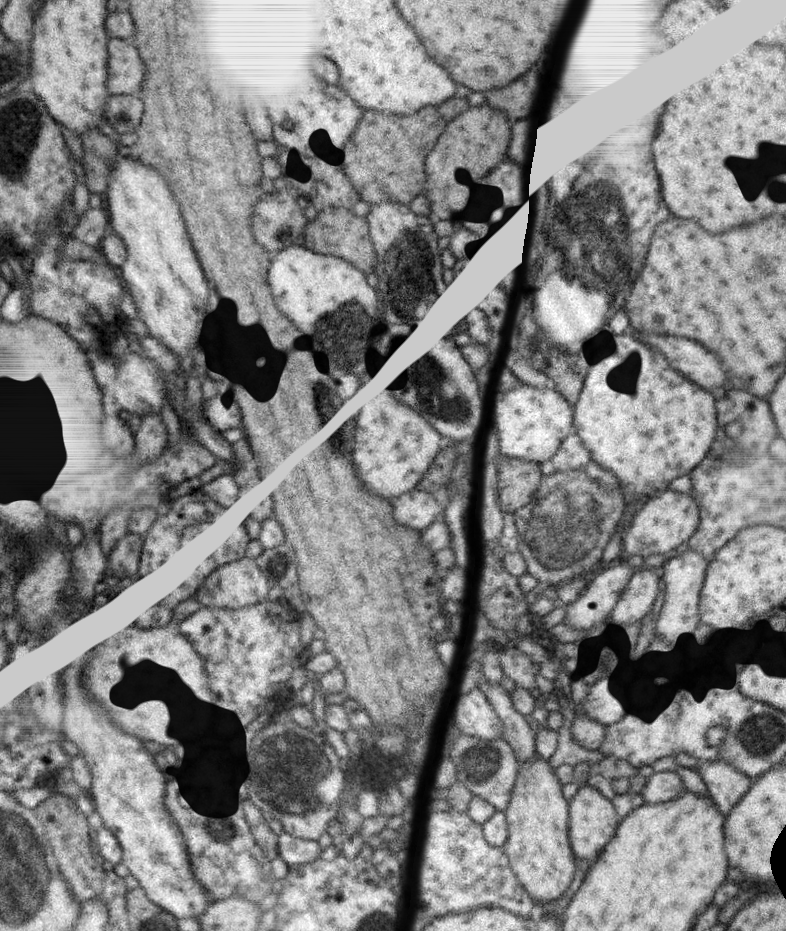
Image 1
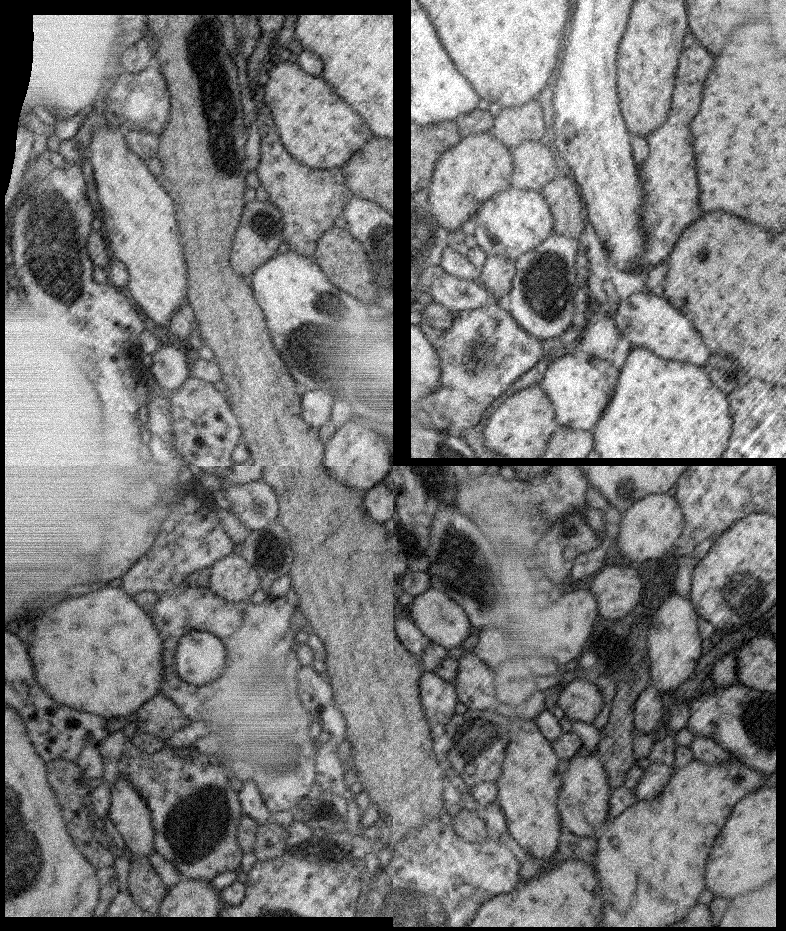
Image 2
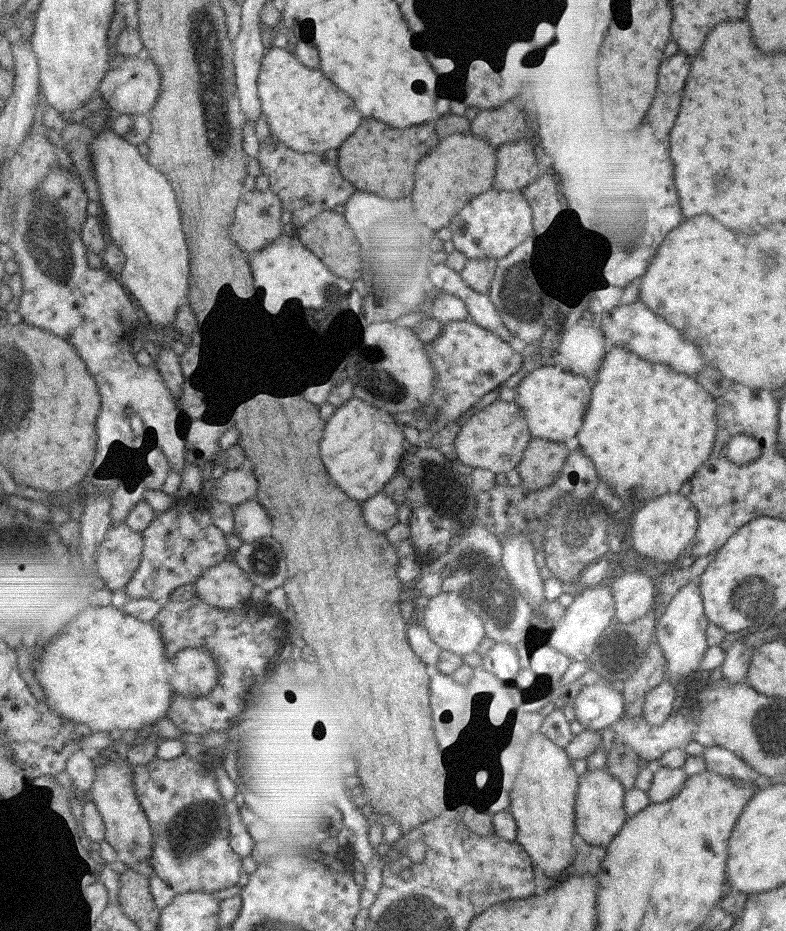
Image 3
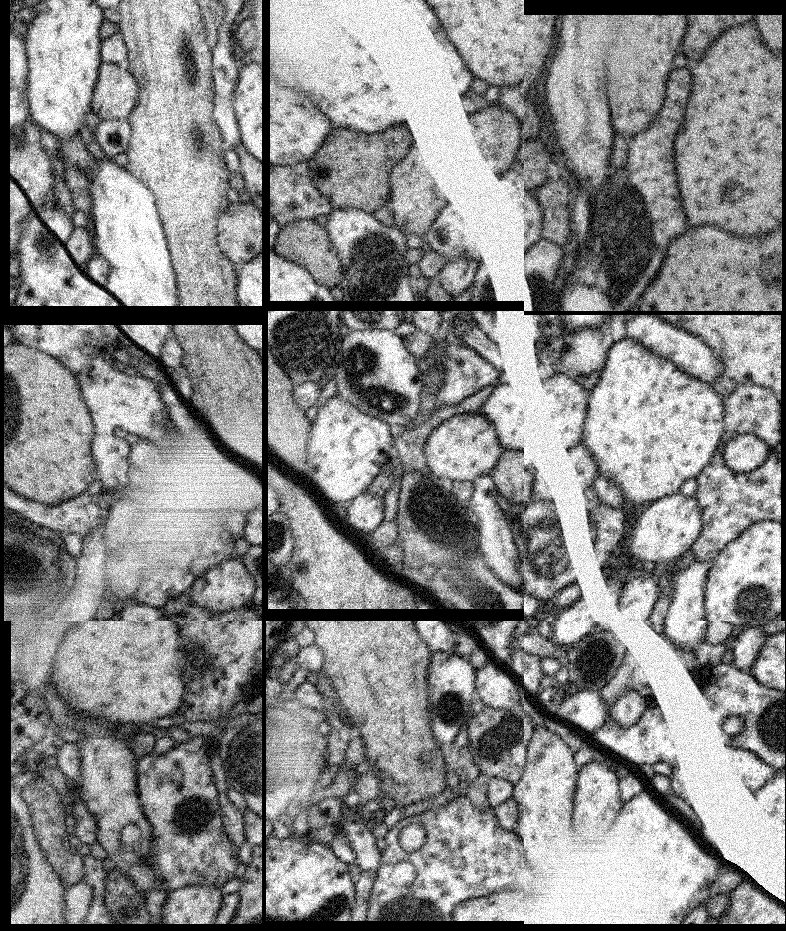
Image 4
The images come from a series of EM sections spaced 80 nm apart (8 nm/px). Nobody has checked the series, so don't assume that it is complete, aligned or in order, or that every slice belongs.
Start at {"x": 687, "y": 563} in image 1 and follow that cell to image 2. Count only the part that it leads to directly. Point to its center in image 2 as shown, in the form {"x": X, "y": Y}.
{"x": 674, "y": 645}

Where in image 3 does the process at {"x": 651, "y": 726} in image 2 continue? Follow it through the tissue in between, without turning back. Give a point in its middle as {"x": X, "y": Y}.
{"x": 658, "y": 706}

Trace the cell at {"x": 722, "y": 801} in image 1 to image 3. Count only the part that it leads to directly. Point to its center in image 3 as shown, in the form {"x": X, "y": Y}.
{"x": 720, "y": 761}

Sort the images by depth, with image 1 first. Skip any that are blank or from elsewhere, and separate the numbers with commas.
1, 4, 3, 2

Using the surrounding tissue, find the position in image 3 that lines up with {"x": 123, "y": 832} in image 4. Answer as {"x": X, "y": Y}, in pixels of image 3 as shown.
{"x": 129, "y": 835}

